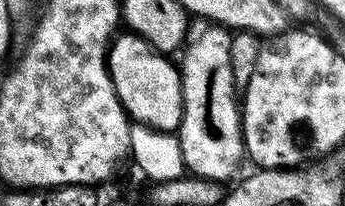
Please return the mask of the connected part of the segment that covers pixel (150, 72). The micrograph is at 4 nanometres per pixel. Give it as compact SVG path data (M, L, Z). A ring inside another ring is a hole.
M117 35L106 52L108 72L112 76L124 111L137 124L144 124L159 132L175 133L179 129L184 113L180 68L172 65L167 55L149 50L149 44L141 36L127 35Z

